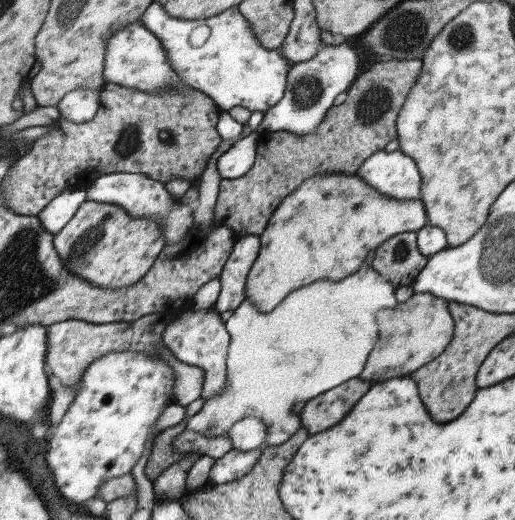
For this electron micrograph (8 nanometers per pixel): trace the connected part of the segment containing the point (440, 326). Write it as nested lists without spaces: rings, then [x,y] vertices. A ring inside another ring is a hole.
[[[414,293],[405,302],[378,311],[378,339],[358,377],[371,384],[382,383],[390,378],[410,375],[440,356],[450,344],[455,328],[448,304],[449,301],[432,293]]]

